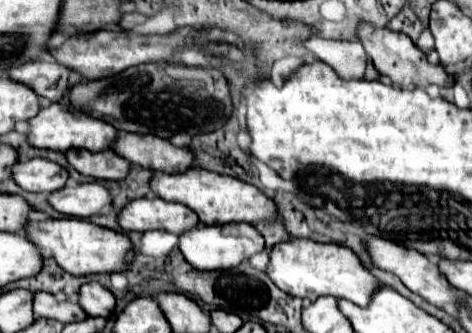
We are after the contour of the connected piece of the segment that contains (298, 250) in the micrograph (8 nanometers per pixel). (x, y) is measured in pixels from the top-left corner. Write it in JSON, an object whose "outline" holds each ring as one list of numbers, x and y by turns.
{"outline":[[291,239,275,245,271,249,271,261,267,273,271,281,289,295,301,299,307,297,311,301,323,295,333,295,339,299,349,299,359,307,365,307,371,295,381,285,377,277,361,263,361,259,349,247,337,243,317,243,311,239]]}

